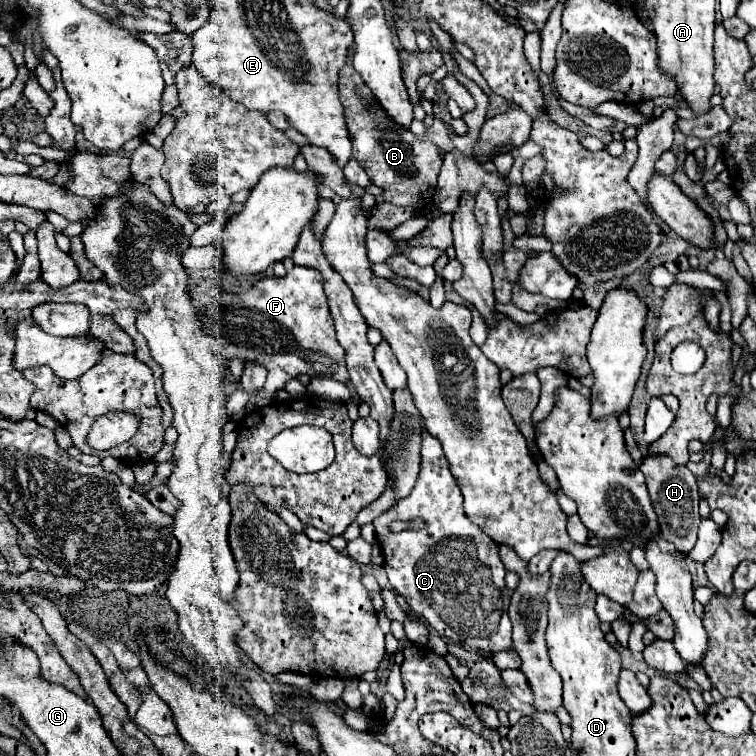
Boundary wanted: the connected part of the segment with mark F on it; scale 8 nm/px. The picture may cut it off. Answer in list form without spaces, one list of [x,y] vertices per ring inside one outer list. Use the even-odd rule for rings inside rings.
[[[294,266],[286,278],[260,278],[242,292],[220,290],[220,298],[200,308],[198,316],[202,328],[220,342],[220,356],[224,360],[242,358],[244,362],[254,362],[268,370],[262,394],[258,392],[246,404],[248,412],[268,406],[276,398],[274,392],[282,390],[288,380],[300,374],[308,374],[310,378],[334,378],[348,384],[344,348],[336,340],[334,318],[322,286],[324,278],[318,270]]]

